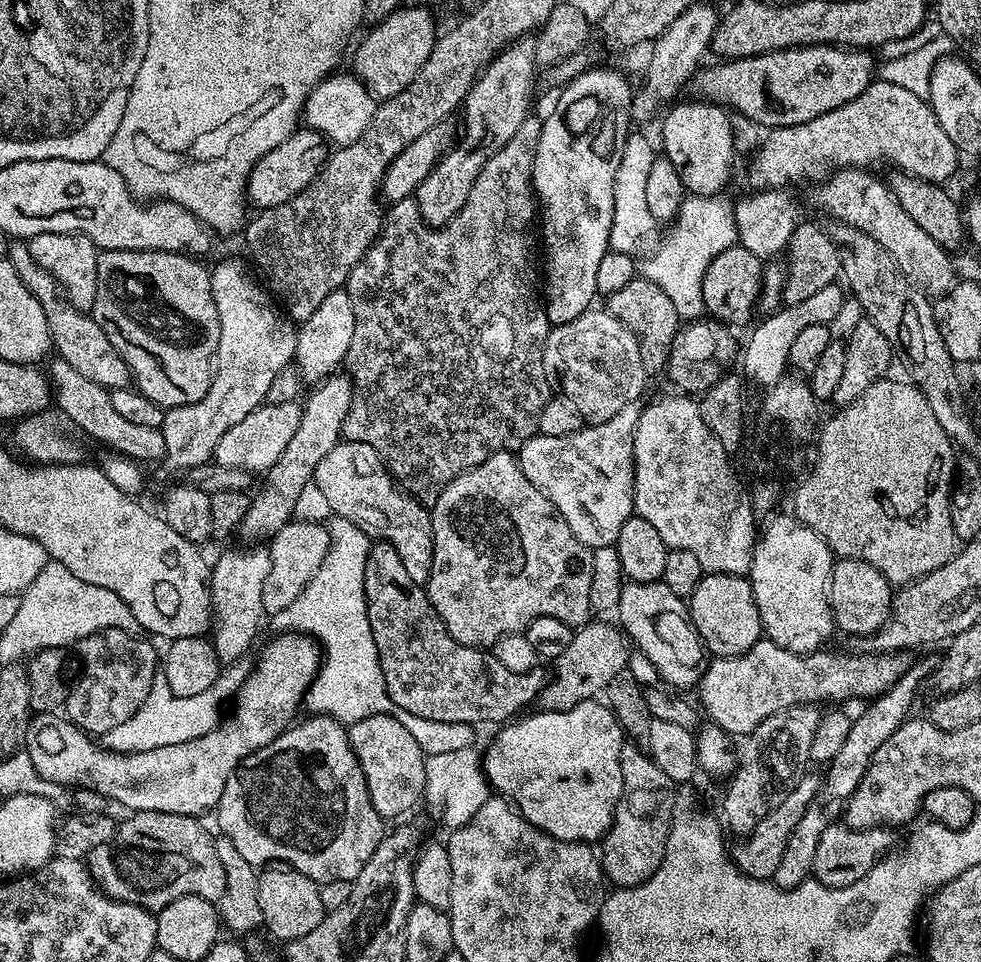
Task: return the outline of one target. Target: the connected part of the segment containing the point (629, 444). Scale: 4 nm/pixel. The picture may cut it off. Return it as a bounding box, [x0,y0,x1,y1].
[518,403,640,549]

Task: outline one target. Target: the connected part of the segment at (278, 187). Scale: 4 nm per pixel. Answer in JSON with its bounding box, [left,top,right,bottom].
[246,126,330,210]

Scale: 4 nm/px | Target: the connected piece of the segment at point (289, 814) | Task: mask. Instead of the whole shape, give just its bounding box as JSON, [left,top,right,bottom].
[214,716,386,882]

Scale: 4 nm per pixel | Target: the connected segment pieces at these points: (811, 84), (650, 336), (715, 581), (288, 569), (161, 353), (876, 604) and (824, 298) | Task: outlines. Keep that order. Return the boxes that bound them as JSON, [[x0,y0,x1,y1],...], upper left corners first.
[[694,44,878,130],[606,278,682,373],[686,573,762,657],[262,519,330,617],[90,250,220,410],[828,559,894,638],[740,283,846,389]]

